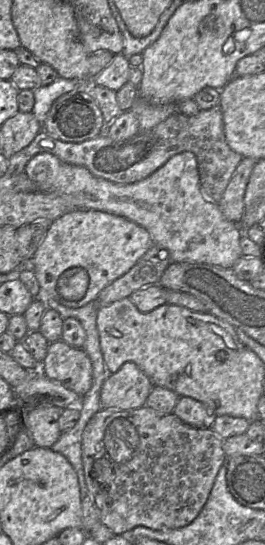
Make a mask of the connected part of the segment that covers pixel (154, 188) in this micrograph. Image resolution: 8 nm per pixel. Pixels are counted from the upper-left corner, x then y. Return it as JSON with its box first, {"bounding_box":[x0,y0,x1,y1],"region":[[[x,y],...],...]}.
{"bounding_box":[25,151,242,268],"region":[[[184,151],[172,156],[150,176],[131,184],[119,184],[93,175],[87,168],[63,162],[50,153],[39,153],[25,167],[37,191],[57,194],[77,209],[111,213],[135,222],[148,231],[153,241],[168,250],[173,263],[205,263],[232,268],[242,256],[242,228],[229,221],[218,204],[204,200],[200,192],[197,158]]]}

